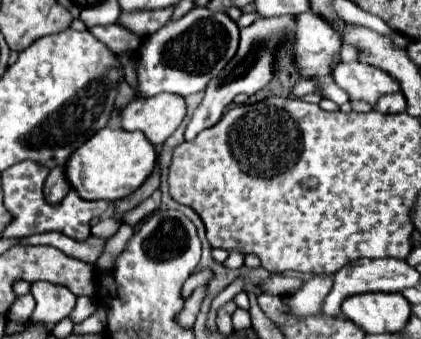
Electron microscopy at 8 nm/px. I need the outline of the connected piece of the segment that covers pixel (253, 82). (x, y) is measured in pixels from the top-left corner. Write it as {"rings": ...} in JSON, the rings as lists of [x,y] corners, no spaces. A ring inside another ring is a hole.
{"rings":[[[284,16],[284,18],[258,18],[254,24],[250,24],[248,28],[240,30],[240,46],[236,56],[228,62],[228,66],[224,66],[222,74],[218,74],[216,78],[210,80],[208,88],[206,88],[206,96],[200,102],[200,106],[196,108],[190,124],[186,126],[186,138],[192,140],[198,136],[198,132],[214,126],[220,116],[224,114],[224,108],[232,102],[232,98],[240,92],[244,94],[254,94],[260,88],[264,88],[270,80],[272,80],[272,58],[274,52],[278,48],[280,42],[292,38],[294,32],[294,16]]]}

